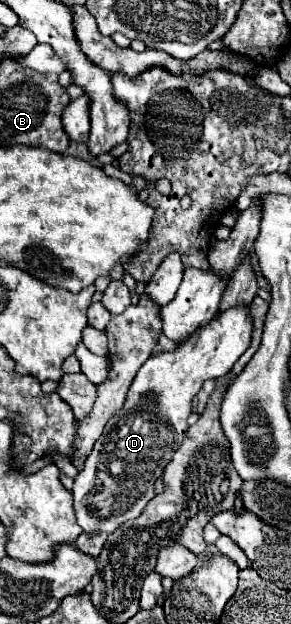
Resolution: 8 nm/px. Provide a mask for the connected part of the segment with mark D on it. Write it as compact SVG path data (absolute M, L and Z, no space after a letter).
M232 307L224 311L222 315L214 317L206 327L198 329L194 337L188 341L178 343L178 347L172 353L158 353L152 355L136 373L124 407L106 423L106 429L102 431L102 437L94 443L92 453L86 457L82 469L74 477L74 511L78 525L92 533L92 531L102 531L102 533L112 533L118 529L124 521L130 521L134 517L140 517L148 501L156 497L154 483L162 475L166 463L172 459L174 451L182 445L182 439L186 437L188 429L188 415L192 413L192 397L202 389L202 383L208 379L218 379L226 375L232 365L240 359L240 355L250 347L252 339L252 315L248 307Z

